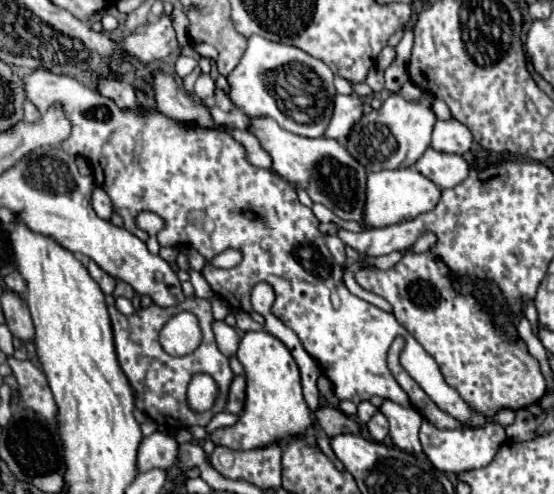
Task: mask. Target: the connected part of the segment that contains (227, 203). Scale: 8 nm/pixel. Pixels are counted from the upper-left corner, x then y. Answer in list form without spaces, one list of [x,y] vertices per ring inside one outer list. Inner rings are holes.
[[[46,69],[24,75],[24,93],[40,113],[54,103],[64,107],[72,121],[72,135],[62,143],[62,149],[90,161],[96,185],[108,193],[114,211],[124,219],[124,227],[130,233],[146,241],[148,233],[136,225],[136,215],[142,211],[160,215],[166,225],[156,235],[158,243],[162,247],[194,247],[206,259],[202,275],[212,291],[232,309],[246,311],[258,323],[264,323],[264,317],[252,309],[250,293],[256,283],[268,281],[276,293],[272,313],[300,337],[304,349],[322,365],[340,401],[360,403],[378,395],[402,407],[410,407],[406,391],[400,389],[386,365],[394,337],[402,335],[406,347],[400,353],[400,365],[438,409],[472,427],[482,427],[484,423],[508,427],[514,423],[516,413],[512,409],[500,409],[492,417],[472,409],[456,389],[446,385],[438,363],[392,313],[360,301],[350,293],[342,281],[346,261],[340,265],[334,255],[328,253],[324,245],[328,235],[318,231],[318,219],[312,209],[304,207],[298,201],[296,189],[274,171],[252,167],[246,161],[244,147],[230,135],[198,125],[192,127],[168,119],[158,111],[122,111],[112,99],[84,87],[74,77],[48,73]],[[228,247],[242,251],[242,263],[232,269],[216,269],[210,265],[210,261]]]

